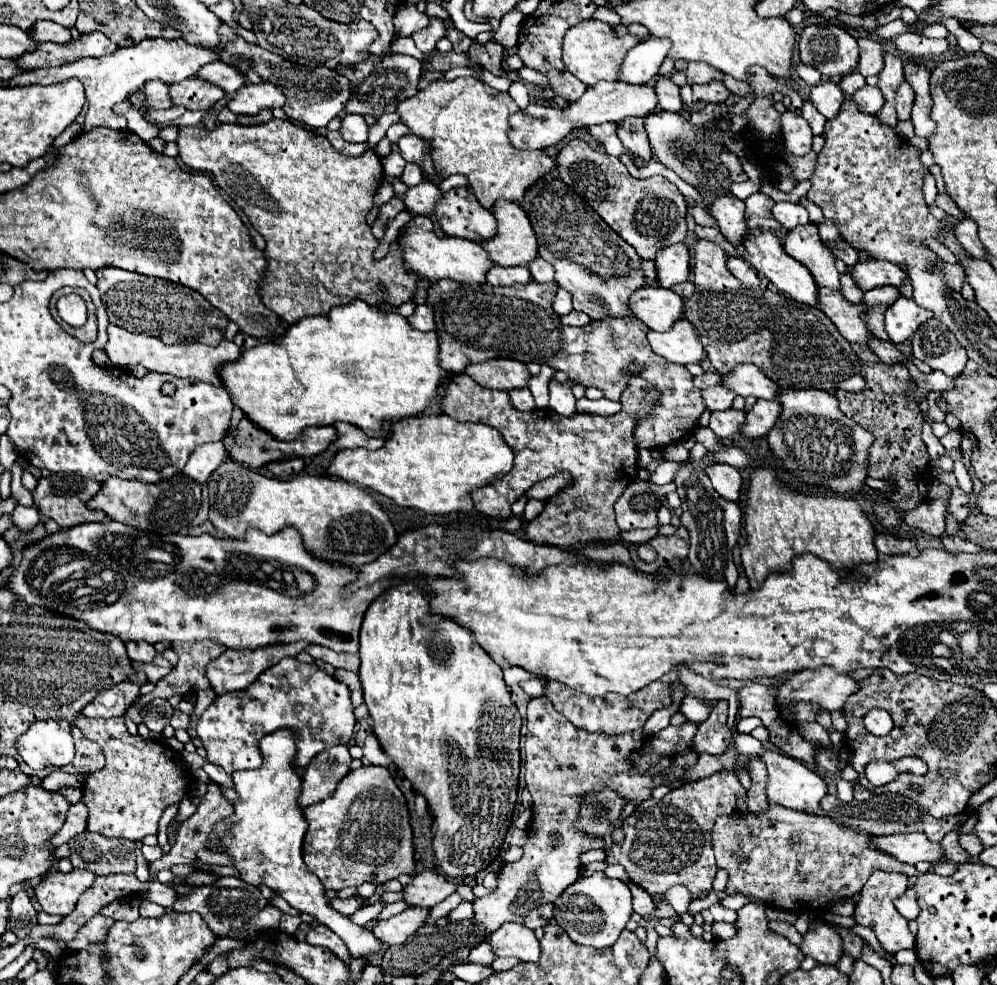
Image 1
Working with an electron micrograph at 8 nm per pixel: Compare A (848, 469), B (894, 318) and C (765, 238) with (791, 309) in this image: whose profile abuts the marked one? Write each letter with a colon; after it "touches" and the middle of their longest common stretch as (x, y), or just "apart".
A: touches (808, 388)
B: apart
C: touches (796, 299)

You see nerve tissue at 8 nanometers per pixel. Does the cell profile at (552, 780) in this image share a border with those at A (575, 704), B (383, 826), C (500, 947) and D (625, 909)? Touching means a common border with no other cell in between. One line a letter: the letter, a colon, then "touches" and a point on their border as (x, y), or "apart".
A: touches (581, 727)
B: apart
C: touches (512, 922)
D: touches (559, 895)

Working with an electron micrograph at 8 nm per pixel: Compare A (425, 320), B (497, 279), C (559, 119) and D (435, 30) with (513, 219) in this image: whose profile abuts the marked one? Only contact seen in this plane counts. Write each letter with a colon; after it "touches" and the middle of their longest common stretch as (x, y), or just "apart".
A: apart
B: touches (510, 266)
C: apart
D: apart

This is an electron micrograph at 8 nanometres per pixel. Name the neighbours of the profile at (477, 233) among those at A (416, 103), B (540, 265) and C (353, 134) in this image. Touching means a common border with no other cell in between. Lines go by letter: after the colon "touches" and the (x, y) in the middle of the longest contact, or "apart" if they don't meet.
A: touches (478, 201)
B: apart
C: apart

